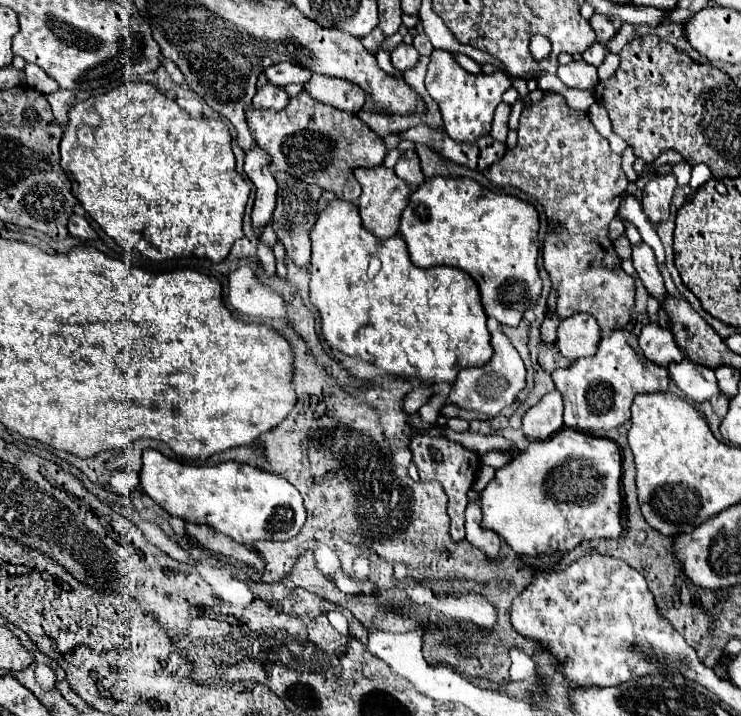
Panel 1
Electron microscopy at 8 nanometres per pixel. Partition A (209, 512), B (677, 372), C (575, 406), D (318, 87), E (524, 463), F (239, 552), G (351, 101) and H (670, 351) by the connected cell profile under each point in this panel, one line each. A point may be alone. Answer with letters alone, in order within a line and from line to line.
A
B
C
D G
E
F
H

